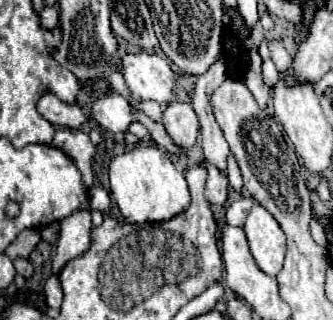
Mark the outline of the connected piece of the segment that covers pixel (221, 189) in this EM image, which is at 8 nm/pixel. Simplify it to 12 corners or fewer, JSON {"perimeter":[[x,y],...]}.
{"perimeter":[[200,164],[208,172],[206,198],[224,206],[228,200],[228,174],[224,168]]}

